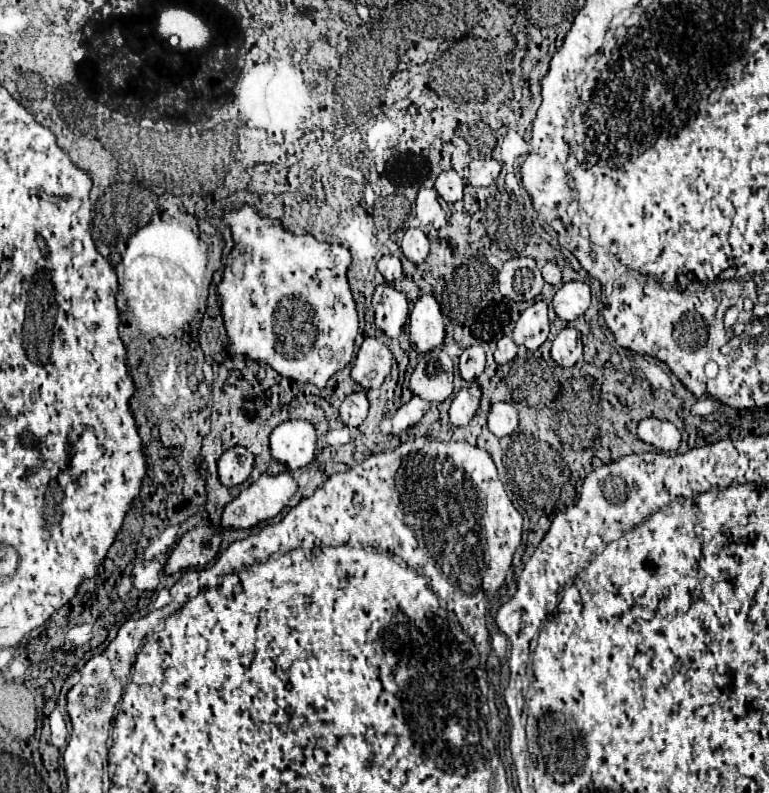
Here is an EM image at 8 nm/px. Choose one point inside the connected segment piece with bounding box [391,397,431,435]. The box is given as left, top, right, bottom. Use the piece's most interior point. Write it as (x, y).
(411, 413)

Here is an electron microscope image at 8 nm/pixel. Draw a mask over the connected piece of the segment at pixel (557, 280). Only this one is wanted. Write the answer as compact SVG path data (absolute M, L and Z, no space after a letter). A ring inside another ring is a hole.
M553 261L545 263L545 267L541 269L541 273L543 273L543 279L549 285L561 285L561 269L559 269L557 263L553 263Z

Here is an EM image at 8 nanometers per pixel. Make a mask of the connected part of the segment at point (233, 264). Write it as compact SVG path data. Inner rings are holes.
M247 203L239 209L227 209L221 219L229 227L233 239L223 279L217 283L229 349L237 355L245 355L257 363L273 367L281 377L295 383L313 383L323 389L331 375L351 363L353 341L359 329L355 301L347 281L347 267L351 263L349 249L317 241L309 233L295 235L285 229L281 219L261 215Z

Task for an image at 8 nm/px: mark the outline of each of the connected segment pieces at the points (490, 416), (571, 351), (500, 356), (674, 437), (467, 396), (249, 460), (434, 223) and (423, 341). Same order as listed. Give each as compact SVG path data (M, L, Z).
M495 403L487 413L487 427L495 437L511 435L517 427L517 411L509 403Z
M565 327L551 345L551 359L561 367L573 367L583 357L583 345L575 327Z
M511 337L499 339L499 341L497 341L497 349L493 351L493 355L495 355L495 361L497 361L499 365L505 365L505 363L513 361L513 357L517 355L517 345L515 345L515 341L513 341Z
M655 417L643 419L639 423L637 437L643 443L649 443L655 449L661 449L661 451L677 451L679 443L681 443L679 429L673 423L661 421L661 419L655 419Z
M471 383L469 387L461 389L451 407L449 407L449 421L455 427L465 427L477 413L479 409L479 399L481 399L481 387L477 383Z
M233 447L225 451L217 461L219 481L225 487L241 485L251 475L251 469L253 469L253 455L245 447Z
M421 189L417 195L417 205L415 205L415 215L421 223L423 233L431 233L441 229L447 223L445 209L439 203L439 195L435 189Z
M423 295L409 315L409 341L417 353L427 353L443 343L443 315L433 295Z

